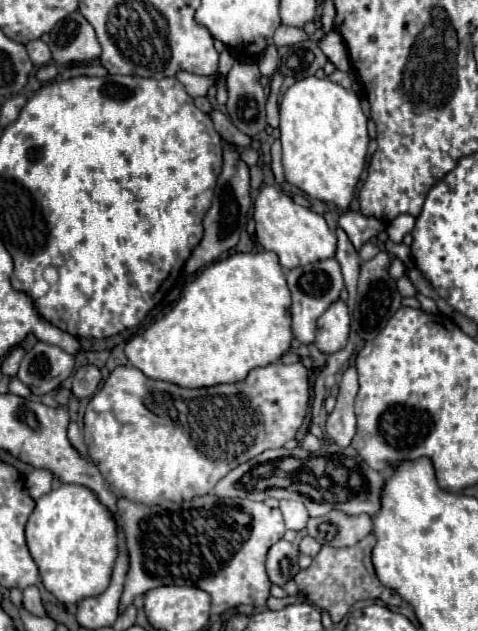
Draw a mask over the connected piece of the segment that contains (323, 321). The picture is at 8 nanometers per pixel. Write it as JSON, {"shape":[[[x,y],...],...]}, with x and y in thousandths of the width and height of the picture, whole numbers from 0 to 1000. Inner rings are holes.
{"shape":[[[715,474],[699,477],[678,499],[665,506],[665,521],[661,521],[661,550],[690,563],[699,556],[711,556],[732,528],[732,493]]]}

